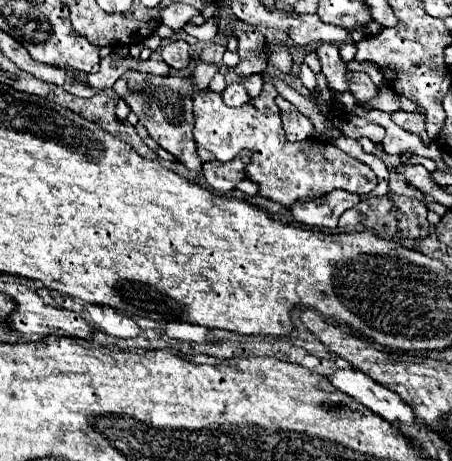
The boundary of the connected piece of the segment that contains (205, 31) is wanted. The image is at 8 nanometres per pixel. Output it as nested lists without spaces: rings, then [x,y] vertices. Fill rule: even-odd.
[[[206,21],[204,25],[200,27],[194,27],[194,25],[184,25],[184,31],[192,37],[196,37],[198,41],[212,41],[216,35],[218,35],[218,29],[212,21]]]

